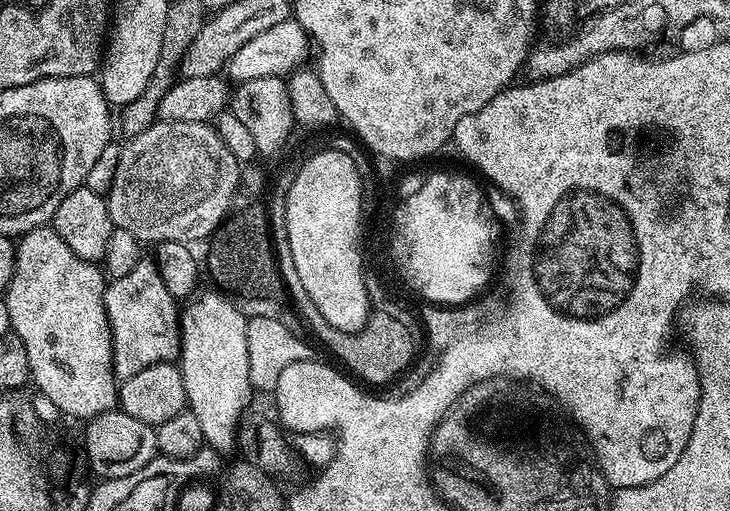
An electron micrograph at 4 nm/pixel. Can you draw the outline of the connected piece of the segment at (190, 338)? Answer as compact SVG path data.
M211 291L183 305L178 367L186 386L187 407L202 425L205 445L215 452L227 454L237 447L240 421L249 411L248 399L254 395L250 382L250 354L246 354L248 316L240 313L227 295Z

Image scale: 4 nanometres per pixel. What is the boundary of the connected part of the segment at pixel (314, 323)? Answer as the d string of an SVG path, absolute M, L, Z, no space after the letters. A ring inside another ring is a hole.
M289 271L289 278L290 294L288 295L288 300L290 304L293 304L300 311L300 316L308 323L309 330L341 360L339 363L357 381L365 380L365 382L360 381L365 385L388 384L394 376L400 376L404 372L403 365L404 361L408 359L409 345L406 339L400 338L402 334L400 325L395 324L395 321L388 320L386 316L377 316L376 319L372 320L372 324L366 325L362 330L358 330L357 332L338 330L325 322L322 314L318 314L318 306L314 306L314 302L310 302L310 294L306 294L302 281L298 279L298 274L294 271ZM385 335L393 336L393 338L384 338Z

